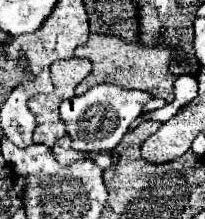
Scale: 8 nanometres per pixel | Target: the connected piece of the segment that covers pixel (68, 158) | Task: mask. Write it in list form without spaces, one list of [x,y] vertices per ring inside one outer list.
[[[63,137],[63,139],[59,139],[55,145],[53,145],[53,157],[61,163],[61,165],[67,165],[67,163],[73,163],[73,161],[79,161],[79,159],[87,159],[89,155],[87,153],[75,153],[73,149],[71,149],[71,145],[69,145],[69,139],[67,137]]]

